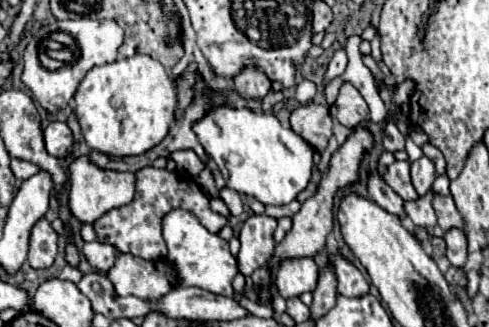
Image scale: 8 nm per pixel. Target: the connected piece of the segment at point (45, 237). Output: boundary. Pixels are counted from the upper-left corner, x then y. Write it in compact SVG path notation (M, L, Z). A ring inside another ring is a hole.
M41 219L35 223L31 231L27 261L33 269L47 269L53 265L55 257L57 257L57 233L45 219Z

